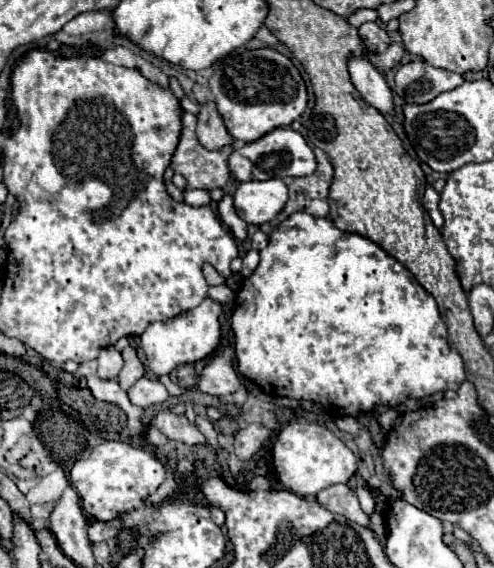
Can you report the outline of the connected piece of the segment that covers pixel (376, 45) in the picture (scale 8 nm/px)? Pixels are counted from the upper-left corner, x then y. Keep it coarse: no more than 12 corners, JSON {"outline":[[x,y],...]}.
{"outline":[[376,22],[358,28],[372,52],[386,52],[390,38]]}

